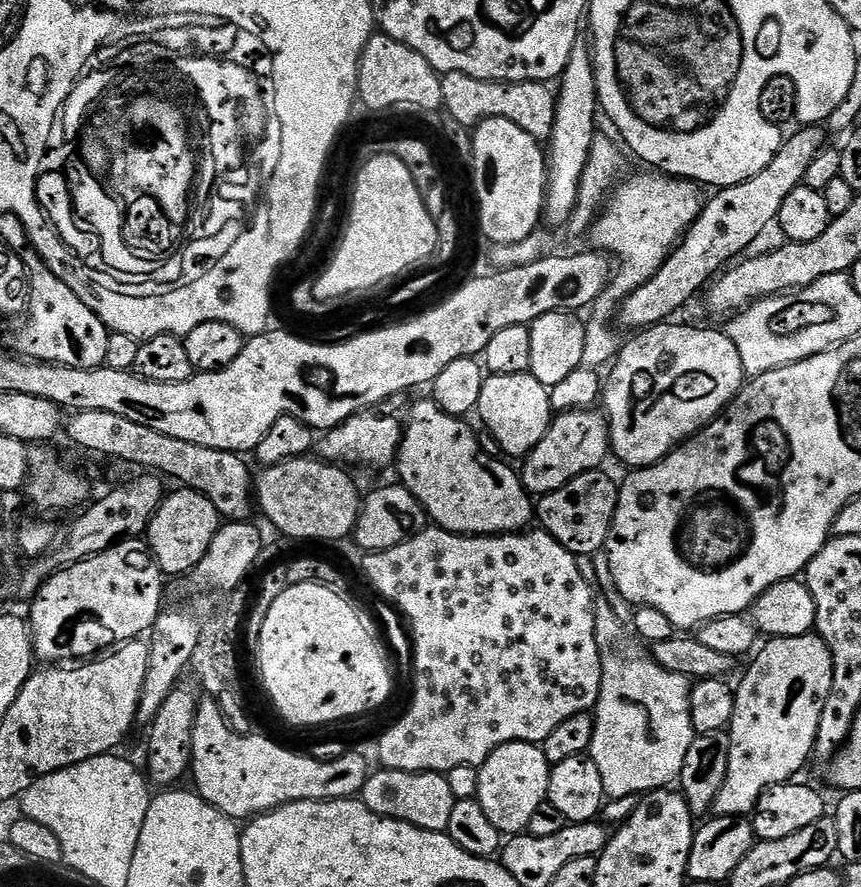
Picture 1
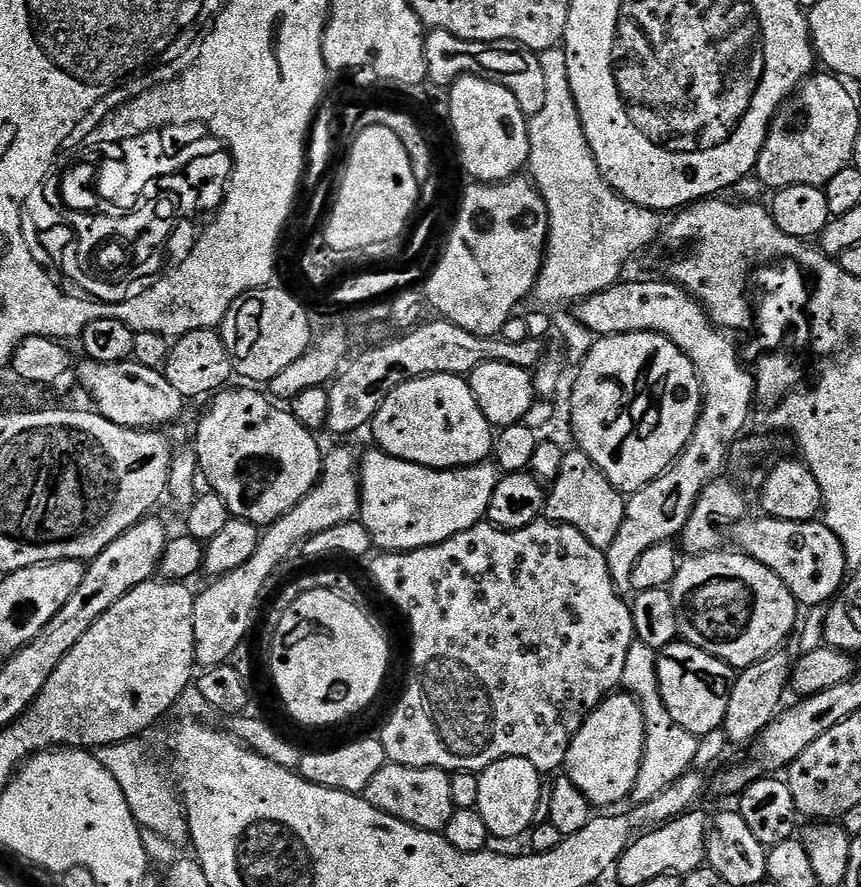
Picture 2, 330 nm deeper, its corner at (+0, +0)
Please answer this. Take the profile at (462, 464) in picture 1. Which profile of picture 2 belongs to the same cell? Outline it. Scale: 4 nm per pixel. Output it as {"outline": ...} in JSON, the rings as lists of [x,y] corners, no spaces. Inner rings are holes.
{"outline":[[[423,376],[417,380],[406,382],[402,386],[398,386],[384,399],[382,406],[378,410],[378,414],[372,419],[370,425],[370,433],[377,440],[379,447],[387,452],[389,456],[405,460],[406,462],[414,462],[421,464],[427,468],[468,468],[472,464],[485,463],[493,455],[494,452],[494,428],[489,424],[488,420],[482,414],[482,410],[478,406],[478,402],[474,398],[471,386],[468,385],[467,379],[463,376]]]}

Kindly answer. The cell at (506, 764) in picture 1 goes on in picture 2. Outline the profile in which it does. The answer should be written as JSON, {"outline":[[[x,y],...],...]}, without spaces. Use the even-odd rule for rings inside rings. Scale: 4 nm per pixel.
{"outline":[[[506,758],[494,762],[479,773],[478,802],[476,808],[486,821],[489,833],[498,838],[523,837],[533,827],[537,819],[536,811],[542,808],[540,780],[542,774],[526,758]]]}

